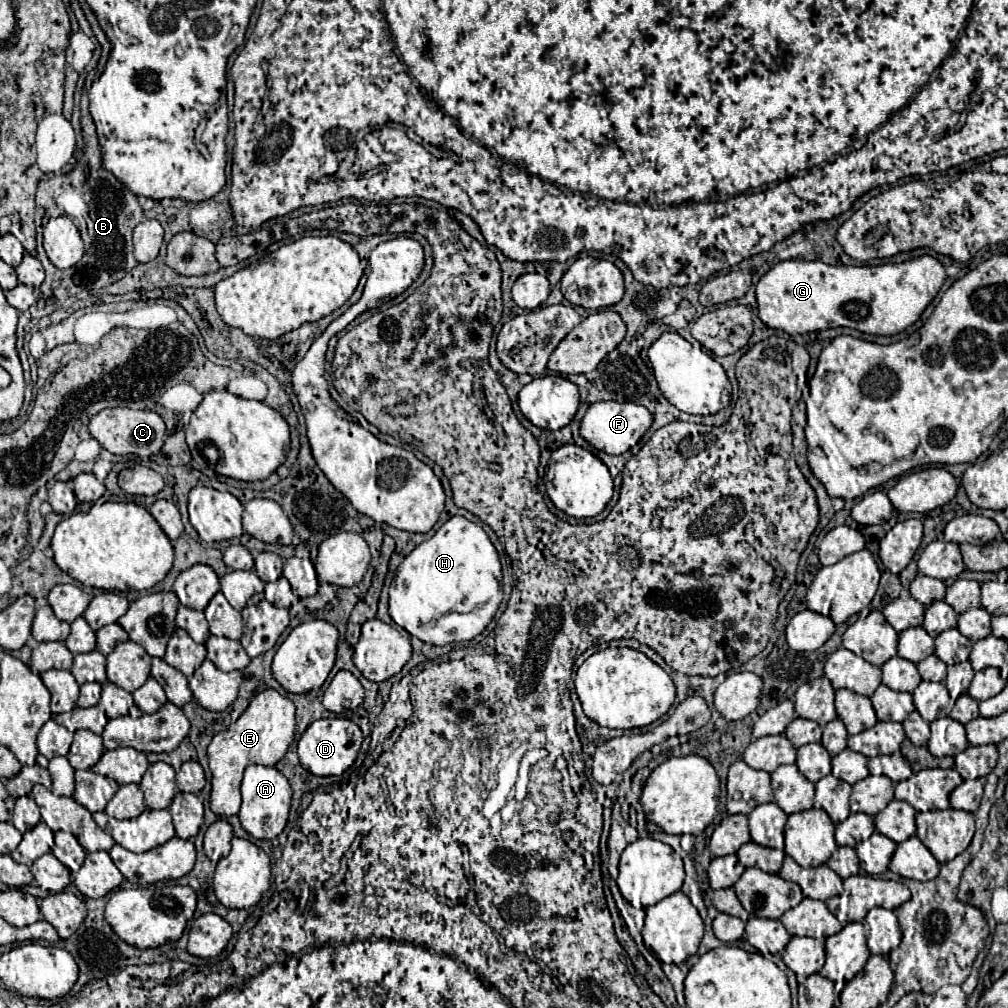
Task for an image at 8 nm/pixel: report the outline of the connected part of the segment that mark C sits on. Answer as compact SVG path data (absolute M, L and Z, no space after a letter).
M115 407L115 409L103 409L97 413L89 423L89 433L95 437L107 451L113 455L139 455L139 457L151 457L155 455L167 437L163 419L149 409L135 411L129 407Z

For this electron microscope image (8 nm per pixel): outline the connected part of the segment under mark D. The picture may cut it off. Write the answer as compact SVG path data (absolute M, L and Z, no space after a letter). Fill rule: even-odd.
M343 717L319 719L311 723L301 735L297 743L297 755L303 769L307 769L313 775L341 775L357 759L361 743L363 743L363 733L351 719L343 719Z

